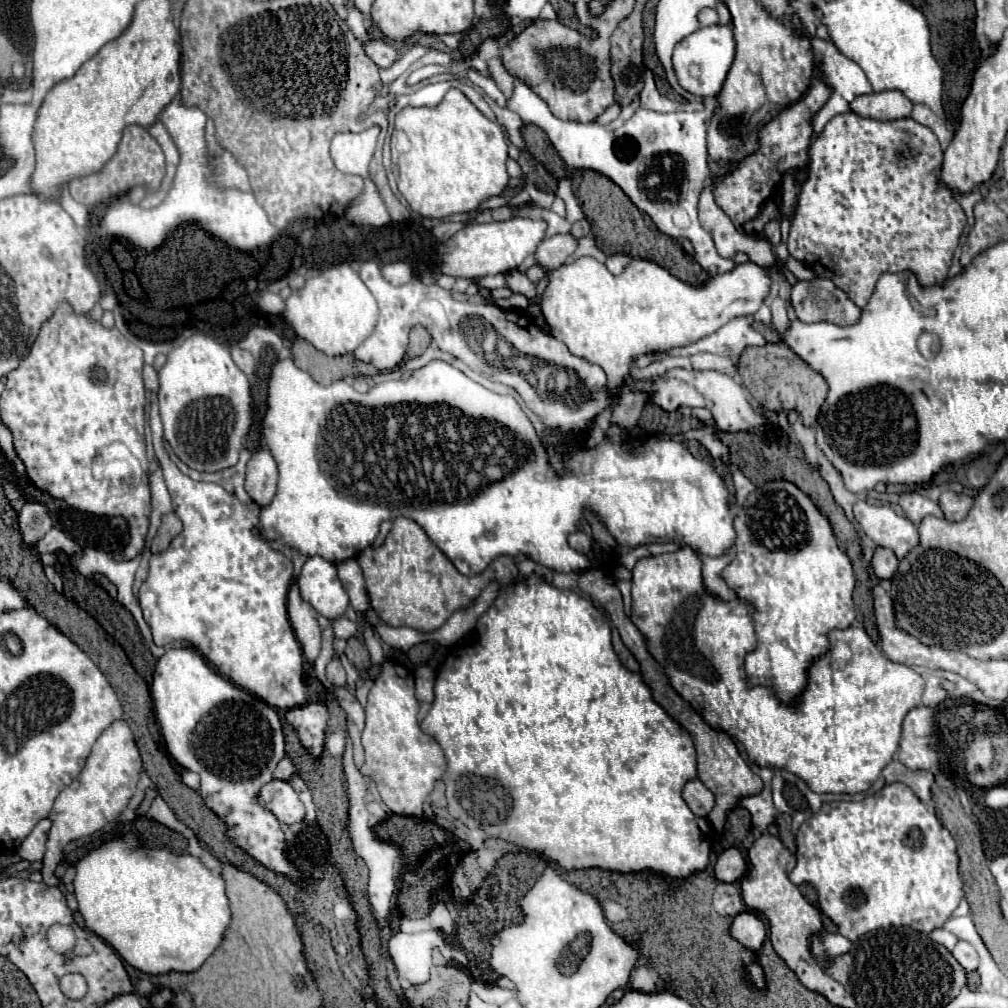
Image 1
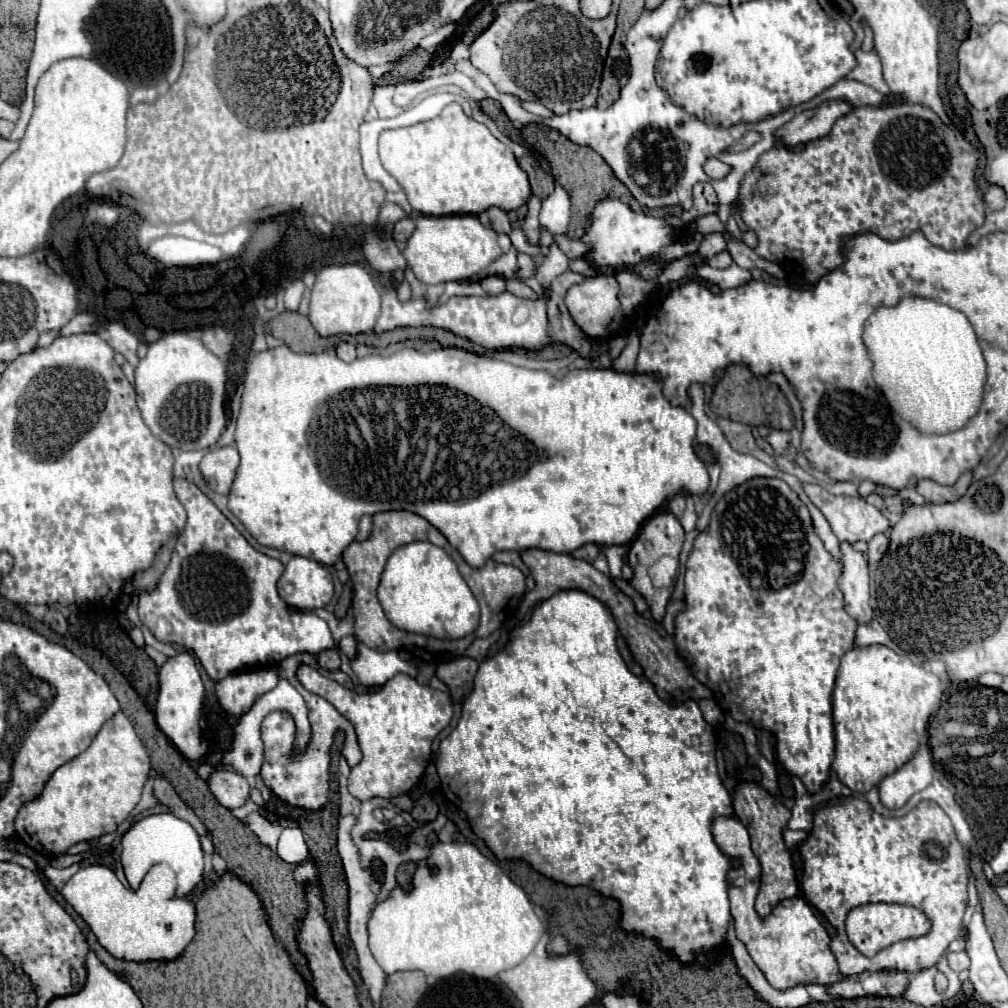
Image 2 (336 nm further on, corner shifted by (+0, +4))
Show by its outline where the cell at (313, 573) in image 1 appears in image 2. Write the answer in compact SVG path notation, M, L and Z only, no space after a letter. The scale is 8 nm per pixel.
M299 555L287 563L277 587L289 605L303 611L325 607L335 593L329 569Z

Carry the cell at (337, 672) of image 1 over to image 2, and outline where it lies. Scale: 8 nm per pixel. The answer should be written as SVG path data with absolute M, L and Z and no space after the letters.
M335 649L321 651L317 655L317 661L319 661L321 669L327 669L327 671L337 671L339 669L339 653Z

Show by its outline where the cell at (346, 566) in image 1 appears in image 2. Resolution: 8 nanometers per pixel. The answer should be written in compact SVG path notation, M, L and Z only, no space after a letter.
M307 665L299 667L297 677L307 691L325 697L343 717L355 725L363 759L351 769L349 775L349 791L353 797L359 801L371 797L393 799L409 793L417 785L429 763L433 739L449 725L453 717L449 693L431 689L429 685L419 685L405 673L391 677L381 689L367 693L345 689L337 681L323 677L317 669Z

